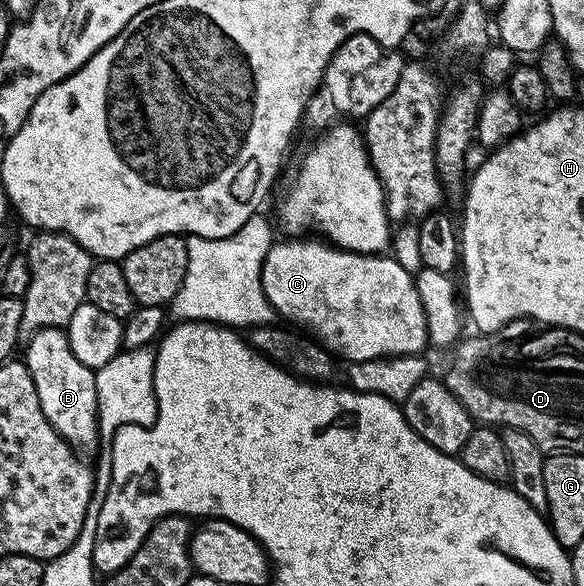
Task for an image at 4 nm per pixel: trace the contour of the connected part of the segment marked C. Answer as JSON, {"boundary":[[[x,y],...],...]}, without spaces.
{"boundary":[[[300,236],[287,240],[289,242],[277,241],[269,248],[262,268],[262,288],[279,317],[281,314],[289,318],[294,325],[301,326],[296,327],[301,331],[309,330],[304,332],[333,355],[344,353],[348,362],[398,354],[420,354],[423,346],[429,345],[427,316],[415,277],[402,268],[395,258],[380,254],[355,254],[352,250],[342,250],[323,241],[304,242],[308,240]]]}

